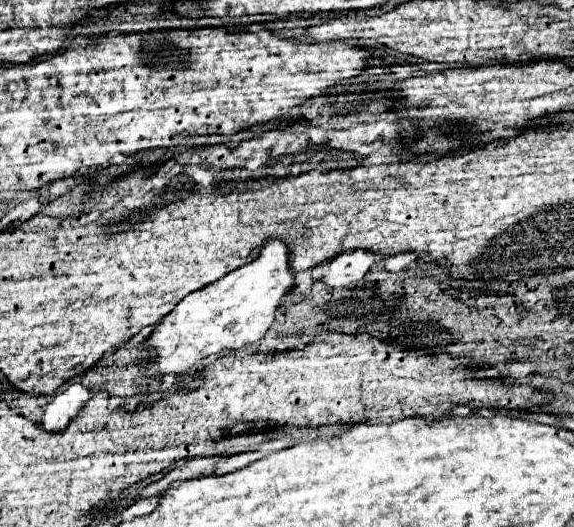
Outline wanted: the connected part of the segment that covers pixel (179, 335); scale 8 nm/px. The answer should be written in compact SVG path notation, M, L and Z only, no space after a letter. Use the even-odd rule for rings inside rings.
M269 240L253 262L185 296L149 336L149 344L155 350L157 374L187 374L197 360L209 354L261 340L273 324L283 296L293 288L293 282L295 272L289 266L289 246L283 240Z

